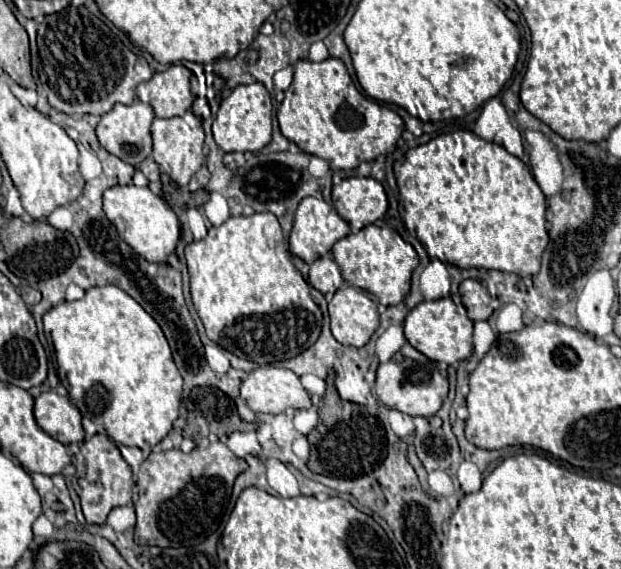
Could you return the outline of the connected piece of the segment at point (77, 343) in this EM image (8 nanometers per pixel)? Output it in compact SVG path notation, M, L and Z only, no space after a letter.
M115 285L91 287L79 301L63 301L49 311L51 339L57 357L59 379L67 383L69 397L83 417L103 425L107 435L123 445L139 447L145 455L173 427L181 407L183 379L173 363L171 348L157 321L123 289Z

